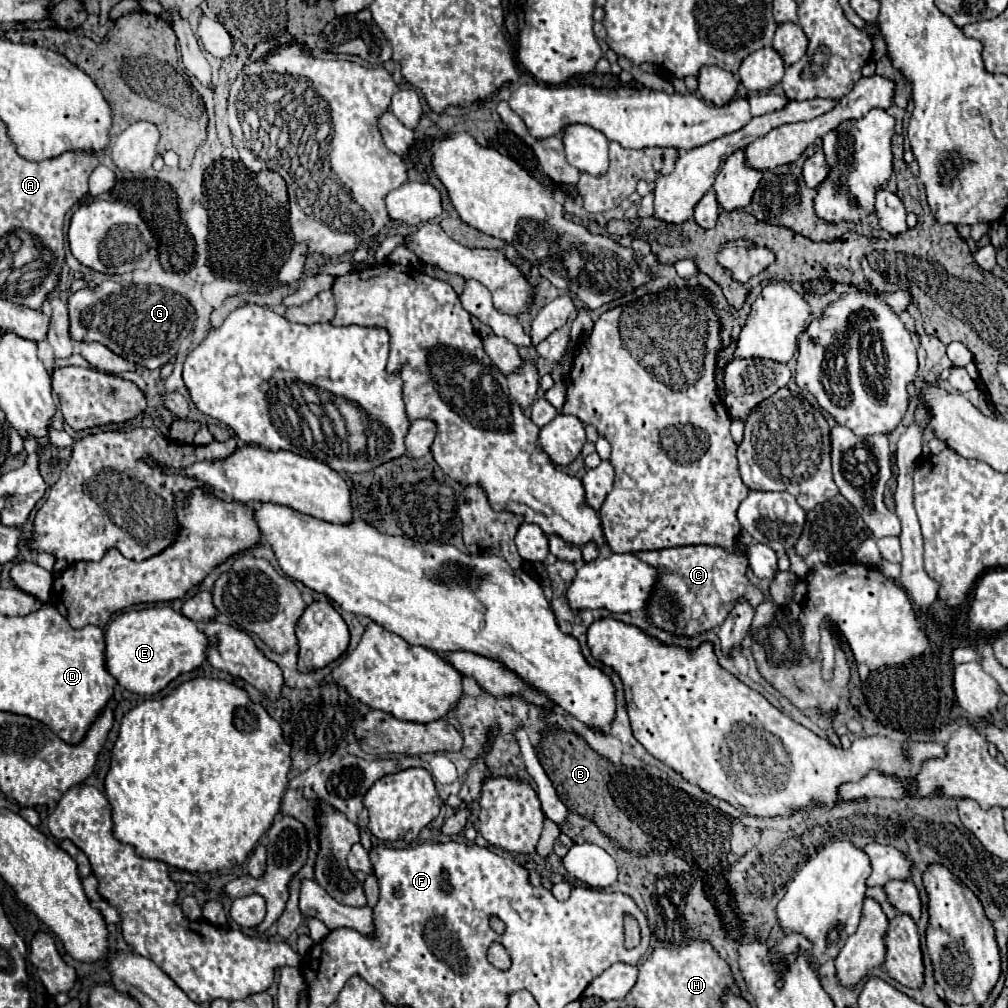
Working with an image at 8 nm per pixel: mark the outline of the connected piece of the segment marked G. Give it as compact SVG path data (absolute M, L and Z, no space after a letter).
M102 281L94 289L72 293L68 313L72 341L98 341L120 357L148 369L160 369L172 361L188 329L188 301L158 285L124 287L116 281Z

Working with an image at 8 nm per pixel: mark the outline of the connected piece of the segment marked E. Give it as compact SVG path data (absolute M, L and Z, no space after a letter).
M144 607L118 615L104 633L104 663L108 673L128 691L154 695L180 673L196 669L204 659L206 635L186 615L170 607Z

